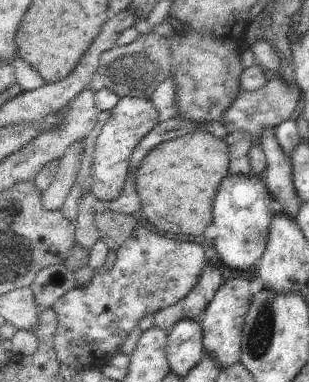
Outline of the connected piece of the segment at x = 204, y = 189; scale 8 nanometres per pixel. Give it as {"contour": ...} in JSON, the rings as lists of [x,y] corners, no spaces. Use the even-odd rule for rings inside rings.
{"contour":[[[205,131],[160,143],[136,171],[140,210],[160,233],[202,237],[213,221],[213,204],[230,166],[227,142]]]}

